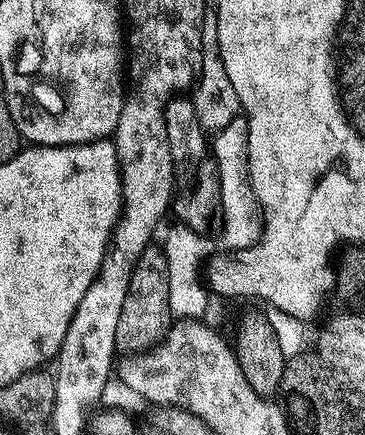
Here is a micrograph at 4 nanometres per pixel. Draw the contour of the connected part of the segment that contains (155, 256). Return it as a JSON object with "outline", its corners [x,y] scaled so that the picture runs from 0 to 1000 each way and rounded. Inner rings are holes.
{"outline":[[[408,566],[378,593],[351,651],[351,674],[318,761],[321,811],[364,823],[414,811],[458,775],[477,729],[466,703],[466,621],[455,611],[447,568]]]}

